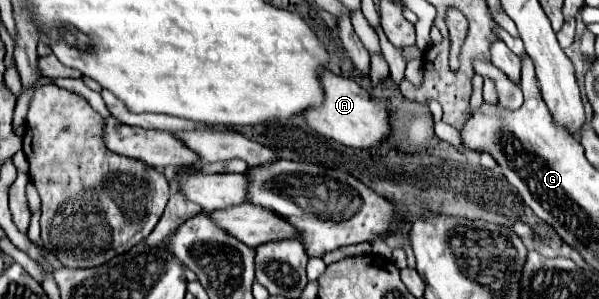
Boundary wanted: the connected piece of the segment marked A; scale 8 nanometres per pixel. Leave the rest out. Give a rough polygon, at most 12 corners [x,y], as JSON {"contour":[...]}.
{"contour":[[319,71],[323,101],[301,113],[319,135],[373,147],[387,109],[353,79]]}

